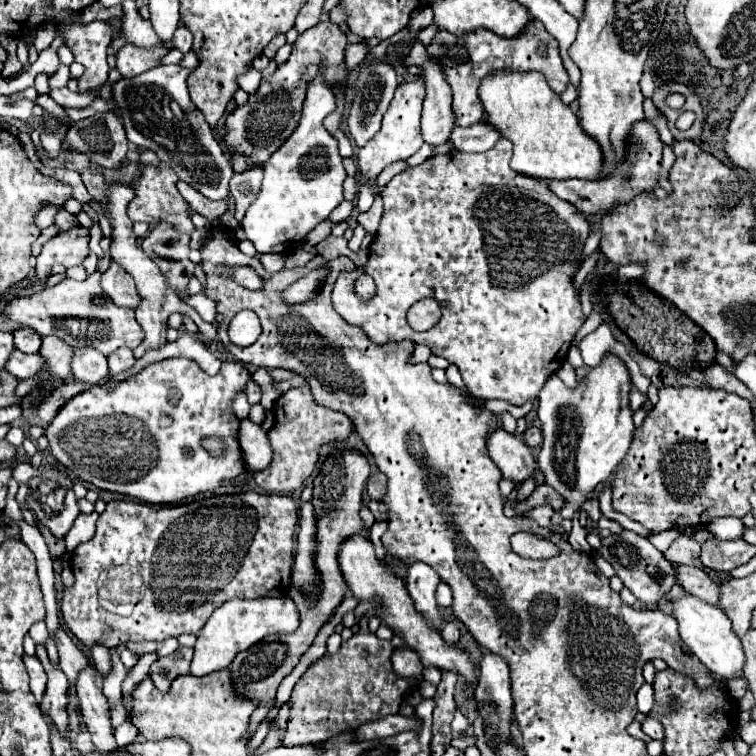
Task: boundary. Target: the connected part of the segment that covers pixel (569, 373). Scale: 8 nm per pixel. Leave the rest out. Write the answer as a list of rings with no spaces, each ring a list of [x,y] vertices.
[[[568,362],[556,372],[556,376],[558,376],[562,382],[566,382],[566,386],[576,386],[576,384],[578,384],[578,378],[576,378],[576,374],[574,374],[574,368],[572,368]]]

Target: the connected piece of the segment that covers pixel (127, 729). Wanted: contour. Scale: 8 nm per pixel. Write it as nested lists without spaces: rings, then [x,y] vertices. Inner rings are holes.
[[[126,722],[126,724],[120,724],[120,726],[116,728],[114,736],[116,736],[118,746],[122,746],[122,748],[124,748],[124,746],[128,746],[130,742],[134,742],[134,738],[138,736],[138,730],[136,730],[136,726],[134,726],[134,724]]]

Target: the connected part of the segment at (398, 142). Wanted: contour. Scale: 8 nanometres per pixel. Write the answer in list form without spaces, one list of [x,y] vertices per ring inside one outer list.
[[[418,78],[410,84],[402,84],[398,86],[394,100],[390,104],[390,110],[384,114],[382,120],[382,130],[358,151],[359,170],[367,175],[370,180],[376,180],[378,174],[390,166],[392,162],[398,160],[406,160],[410,158],[424,142],[422,142],[422,134],[420,134],[420,112],[422,112],[422,102],[424,102],[424,80]]]

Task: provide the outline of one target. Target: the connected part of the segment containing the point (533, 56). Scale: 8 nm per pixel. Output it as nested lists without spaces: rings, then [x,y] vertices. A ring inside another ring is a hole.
[[[534,20],[534,26],[530,26],[530,34],[526,34],[526,38],[514,38],[514,42],[510,42],[510,38],[498,38],[498,34],[490,34],[490,30],[482,30],[482,28],[468,34],[460,34],[460,36],[450,34],[448,30],[438,30],[438,34],[430,42],[430,46],[426,46],[426,50],[430,58],[442,66],[446,82],[450,84],[454,92],[452,112],[456,118],[456,126],[472,126],[484,120],[482,102],[478,98],[478,84],[482,78],[486,78],[494,70],[510,70],[510,72],[536,70],[546,76],[548,86],[556,94],[560,94],[570,84],[566,68],[562,66],[562,58],[558,54],[558,40],[546,32],[540,20]],[[540,42],[548,44],[546,58],[538,56],[536,52]]]

